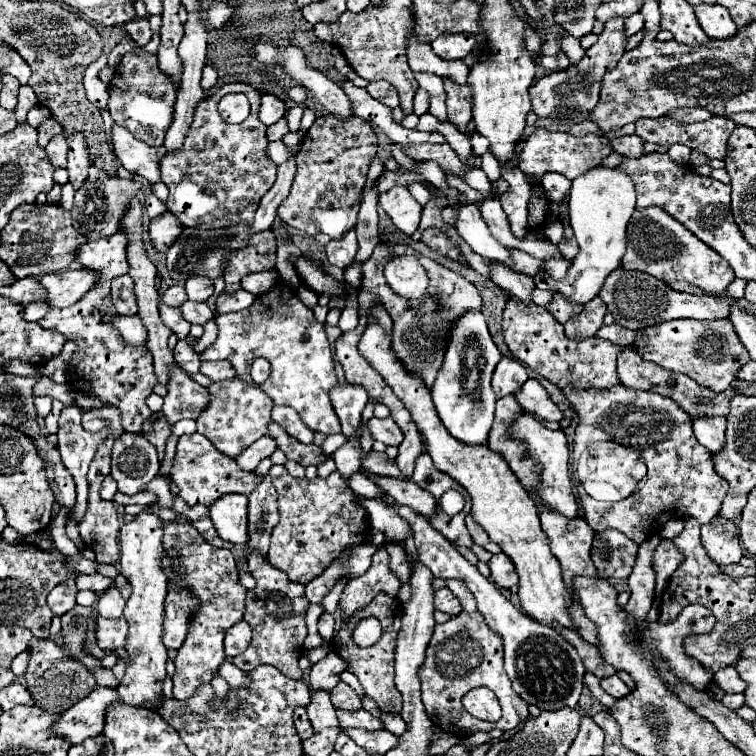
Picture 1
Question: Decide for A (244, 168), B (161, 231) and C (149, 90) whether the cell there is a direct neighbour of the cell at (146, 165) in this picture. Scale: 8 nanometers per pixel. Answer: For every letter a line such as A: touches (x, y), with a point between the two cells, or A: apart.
A: touches (159, 170)
B: apart
C: touches (136, 137)

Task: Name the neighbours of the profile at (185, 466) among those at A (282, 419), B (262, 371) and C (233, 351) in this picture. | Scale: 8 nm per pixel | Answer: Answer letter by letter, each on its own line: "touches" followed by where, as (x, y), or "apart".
A: apart
B: touches (214, 446)
C: apart

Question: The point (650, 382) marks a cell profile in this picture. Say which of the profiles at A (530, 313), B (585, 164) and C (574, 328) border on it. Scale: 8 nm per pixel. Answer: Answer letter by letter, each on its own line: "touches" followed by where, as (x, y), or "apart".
A: touches (616, 366)
B: apart
C: apart

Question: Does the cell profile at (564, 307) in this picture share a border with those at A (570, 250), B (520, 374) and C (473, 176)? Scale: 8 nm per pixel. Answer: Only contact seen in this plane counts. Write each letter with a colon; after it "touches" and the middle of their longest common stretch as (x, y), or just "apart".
A: apart
B: apart
C: apart

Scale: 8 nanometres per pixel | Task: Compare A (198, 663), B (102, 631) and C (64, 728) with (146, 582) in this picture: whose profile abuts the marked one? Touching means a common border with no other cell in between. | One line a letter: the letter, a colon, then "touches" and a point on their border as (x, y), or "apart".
A: touches (162, 553)
B: touches (127, 631)
C: touches (118, 696)

